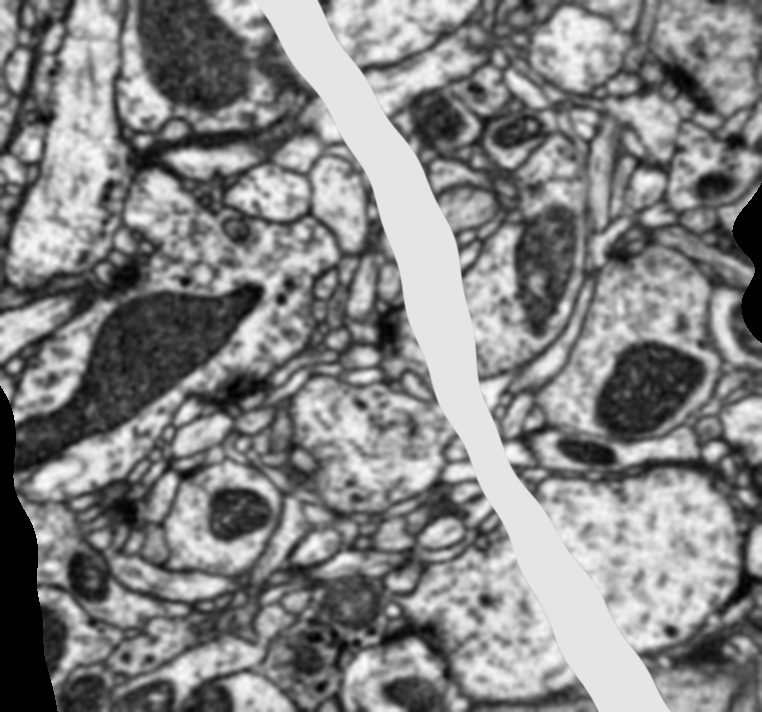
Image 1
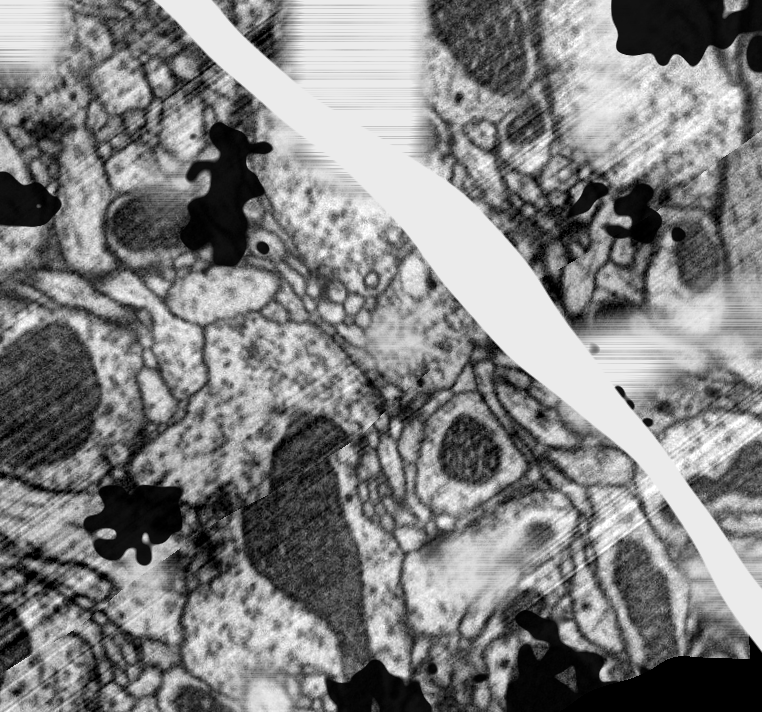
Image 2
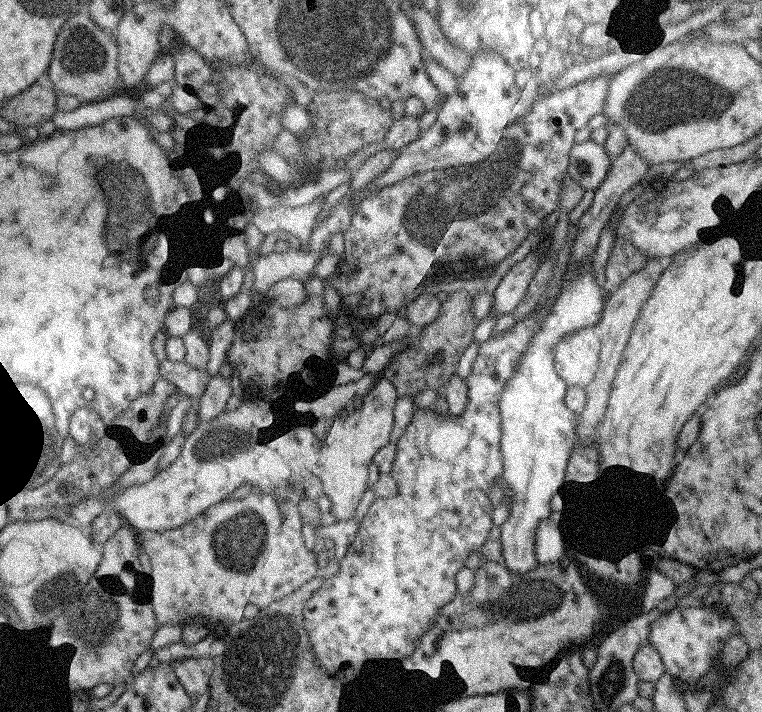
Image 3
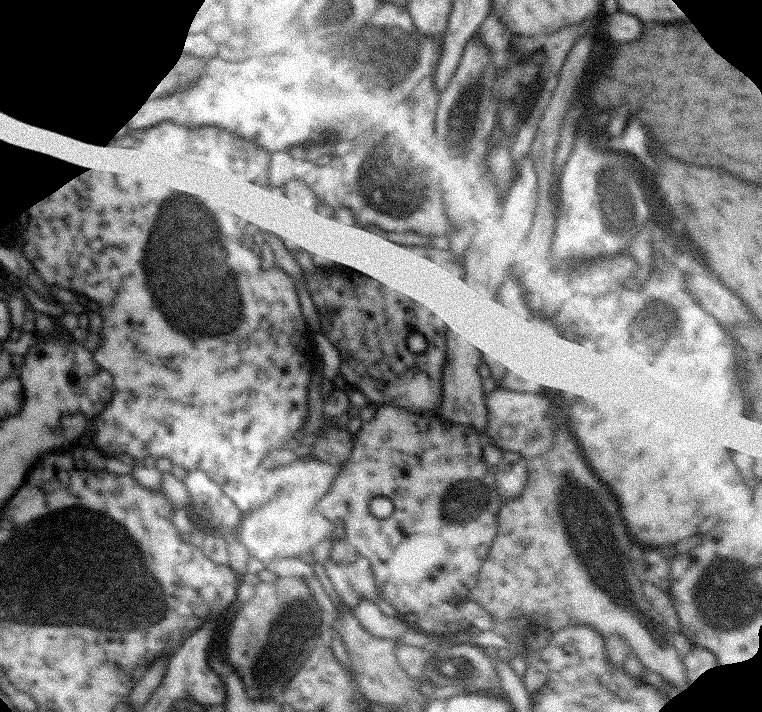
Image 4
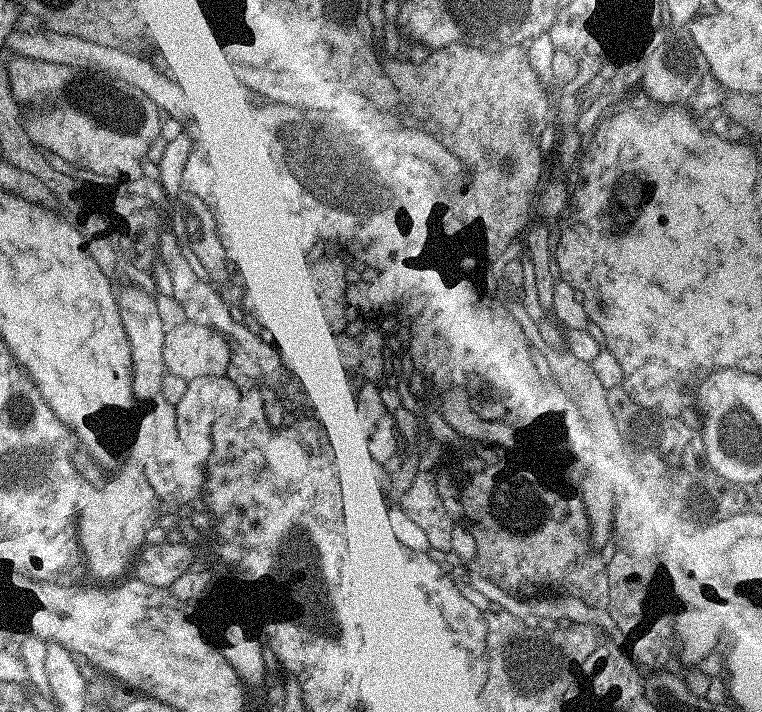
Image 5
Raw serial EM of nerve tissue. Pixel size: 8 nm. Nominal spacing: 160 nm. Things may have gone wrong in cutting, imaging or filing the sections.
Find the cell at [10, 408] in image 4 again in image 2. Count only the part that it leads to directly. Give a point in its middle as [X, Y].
[85, 582]

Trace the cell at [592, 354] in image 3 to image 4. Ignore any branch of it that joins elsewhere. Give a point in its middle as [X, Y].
[298, 520]

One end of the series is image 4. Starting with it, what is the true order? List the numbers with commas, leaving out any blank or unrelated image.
4, 2, 1, 5, 3

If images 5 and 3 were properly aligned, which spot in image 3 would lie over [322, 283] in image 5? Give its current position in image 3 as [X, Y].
[481, 298]

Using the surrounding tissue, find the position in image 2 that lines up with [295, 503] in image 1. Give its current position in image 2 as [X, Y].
[460, 392]

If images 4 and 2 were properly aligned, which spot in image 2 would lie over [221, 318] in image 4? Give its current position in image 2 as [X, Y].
[319, 451]

